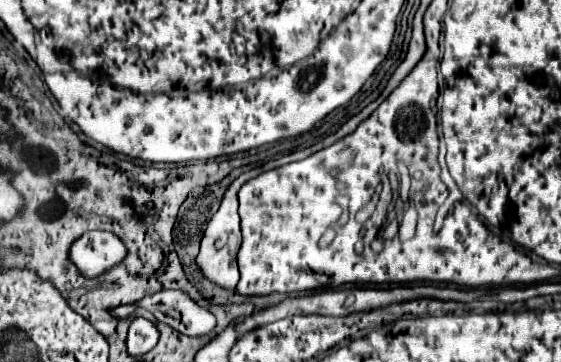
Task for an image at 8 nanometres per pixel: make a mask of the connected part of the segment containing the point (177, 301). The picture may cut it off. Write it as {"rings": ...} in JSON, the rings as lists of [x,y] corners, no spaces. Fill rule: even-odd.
{"rings":[[[162,290],[160,294],[152,294],[135,304],[119,306],[112,314],[117,319],[126,318],[136,307],[145,308],[156,316],[158,322],[188,336],[204,336],[216,328],[216,318],[206,308],[192,302],[182,290]]]}

